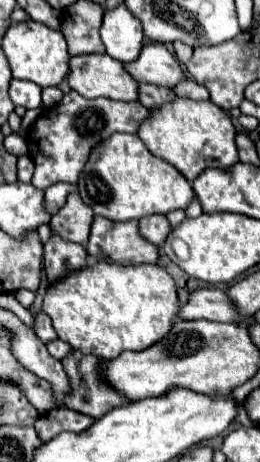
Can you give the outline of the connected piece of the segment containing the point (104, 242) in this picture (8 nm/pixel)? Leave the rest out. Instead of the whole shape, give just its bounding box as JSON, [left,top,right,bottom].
[86,217,158,265]

